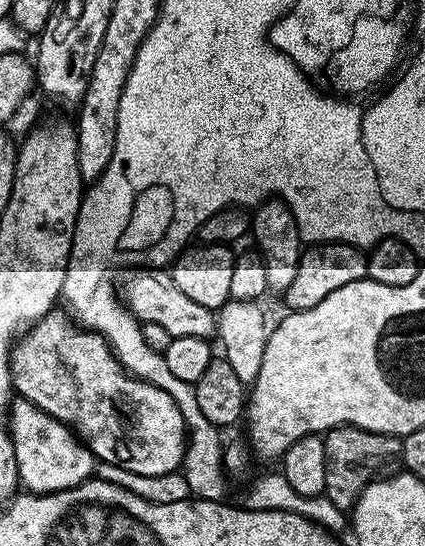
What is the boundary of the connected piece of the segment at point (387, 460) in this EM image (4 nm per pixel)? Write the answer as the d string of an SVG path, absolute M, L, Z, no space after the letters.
M337 425L324 434L326 442L326 470L324 487L326 496L343 511L353 510L356 499L368 487L368 483L380 477L393 477L403 468L403 438L393 437L387 433L369 433L355 425Z

